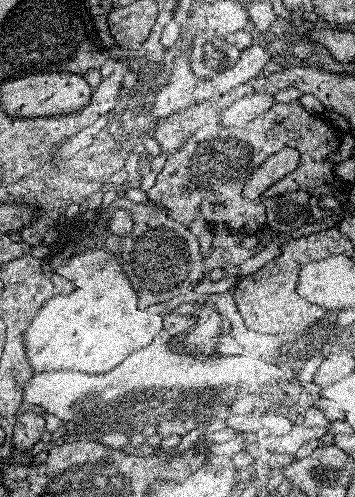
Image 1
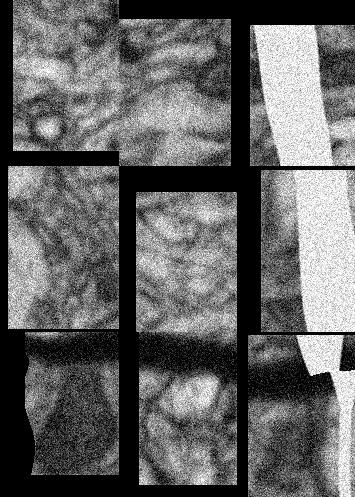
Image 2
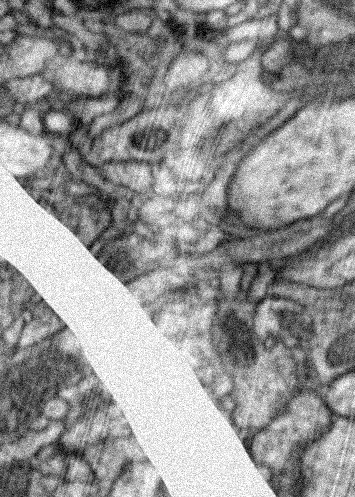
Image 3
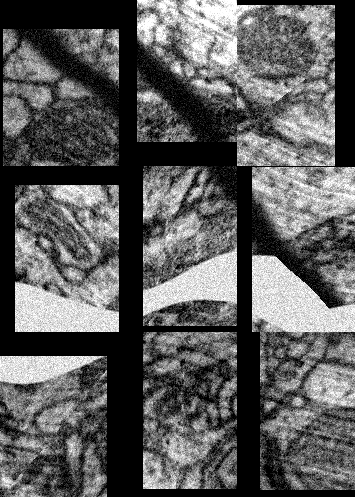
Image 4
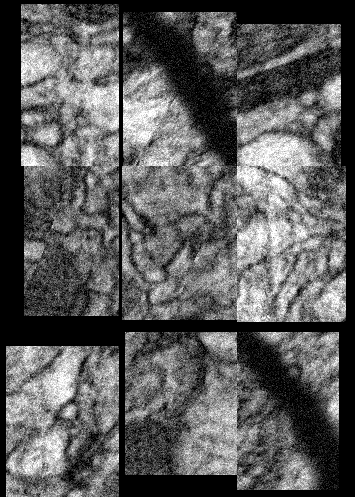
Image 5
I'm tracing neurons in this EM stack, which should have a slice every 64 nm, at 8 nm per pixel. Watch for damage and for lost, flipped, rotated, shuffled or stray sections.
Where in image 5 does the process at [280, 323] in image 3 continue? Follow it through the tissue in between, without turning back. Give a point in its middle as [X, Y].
[330, 311]

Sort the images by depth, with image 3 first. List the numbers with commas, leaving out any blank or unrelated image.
3, 2, 5, 1, 4

